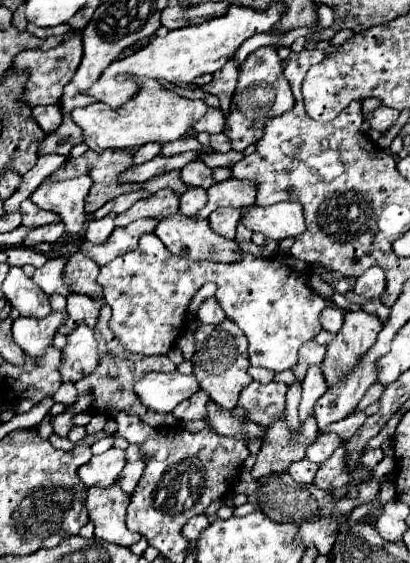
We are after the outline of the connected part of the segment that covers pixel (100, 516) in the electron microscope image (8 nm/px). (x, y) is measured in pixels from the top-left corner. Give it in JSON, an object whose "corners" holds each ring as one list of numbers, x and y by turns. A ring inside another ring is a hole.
{"corners":[[119,483,107,489,89,487,85,505,89,509,89,519,95,525,95,537,123,547,131,547,141,539,139,533,131,533,125,527,125,509,129,505,129,495,119,489]]}

